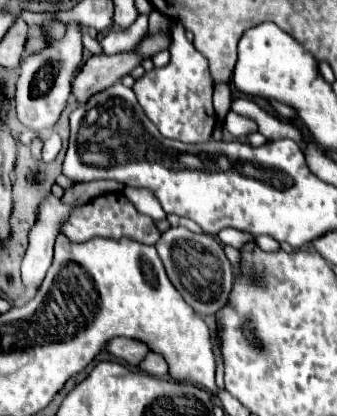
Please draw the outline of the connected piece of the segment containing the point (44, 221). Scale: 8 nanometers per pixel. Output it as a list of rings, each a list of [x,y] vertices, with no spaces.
[[[49,195],[39,205],[39,217],[35,227],[29,233],[29,249],[23,257],[21,279],[27,289],[37,291],[39,283],[43,283],[51,259],[53,259],[53,243],[59,233],[59,223],[69,215],[71,205],[63,205],[61,199]]]

